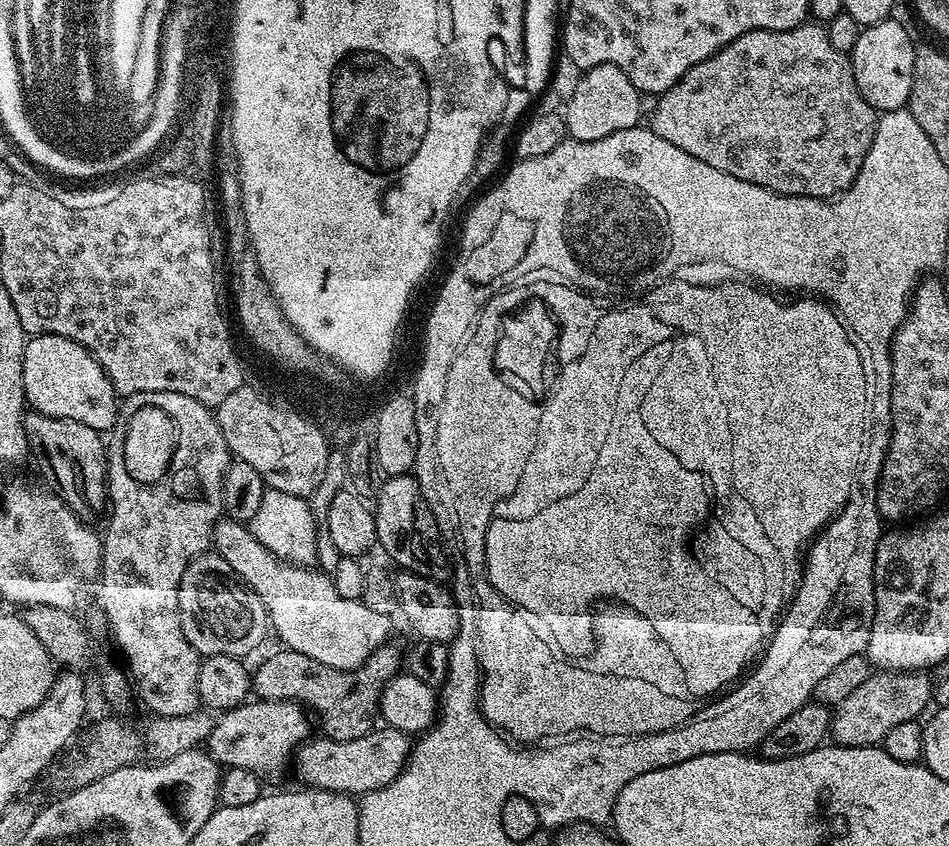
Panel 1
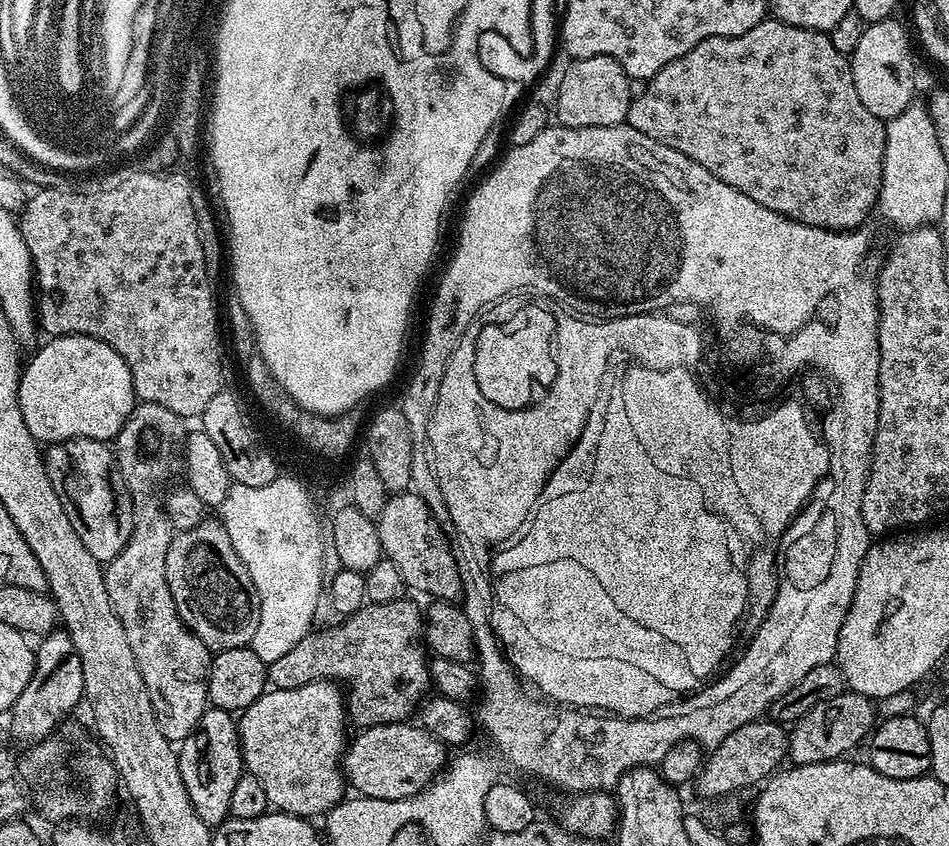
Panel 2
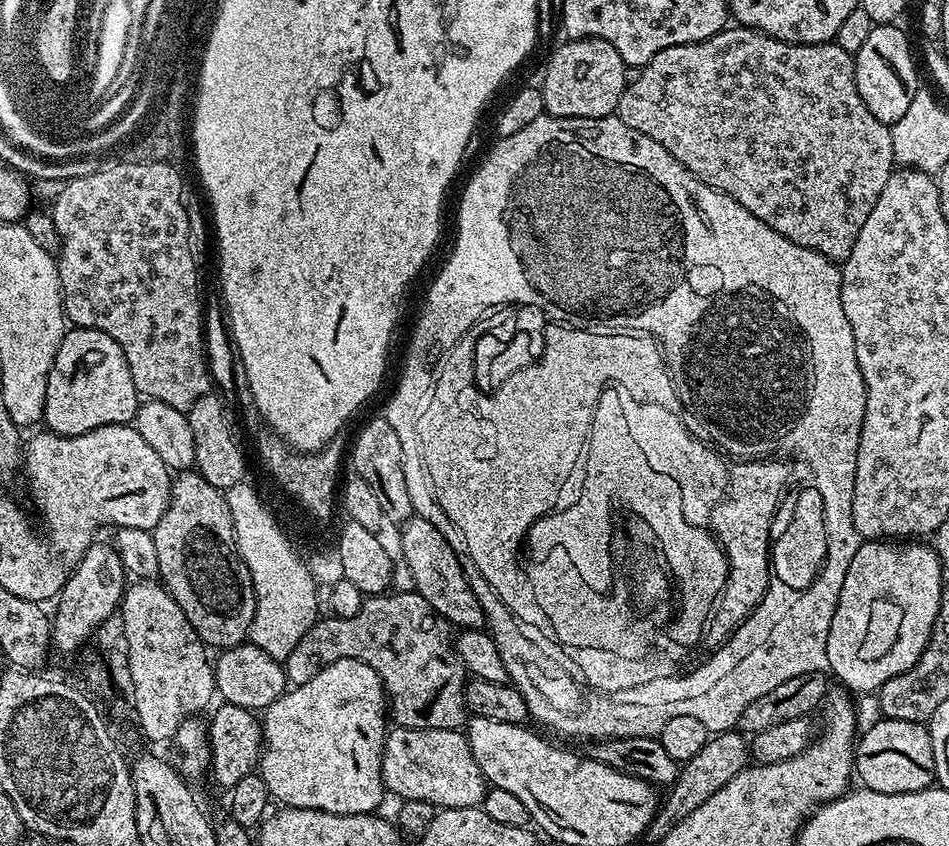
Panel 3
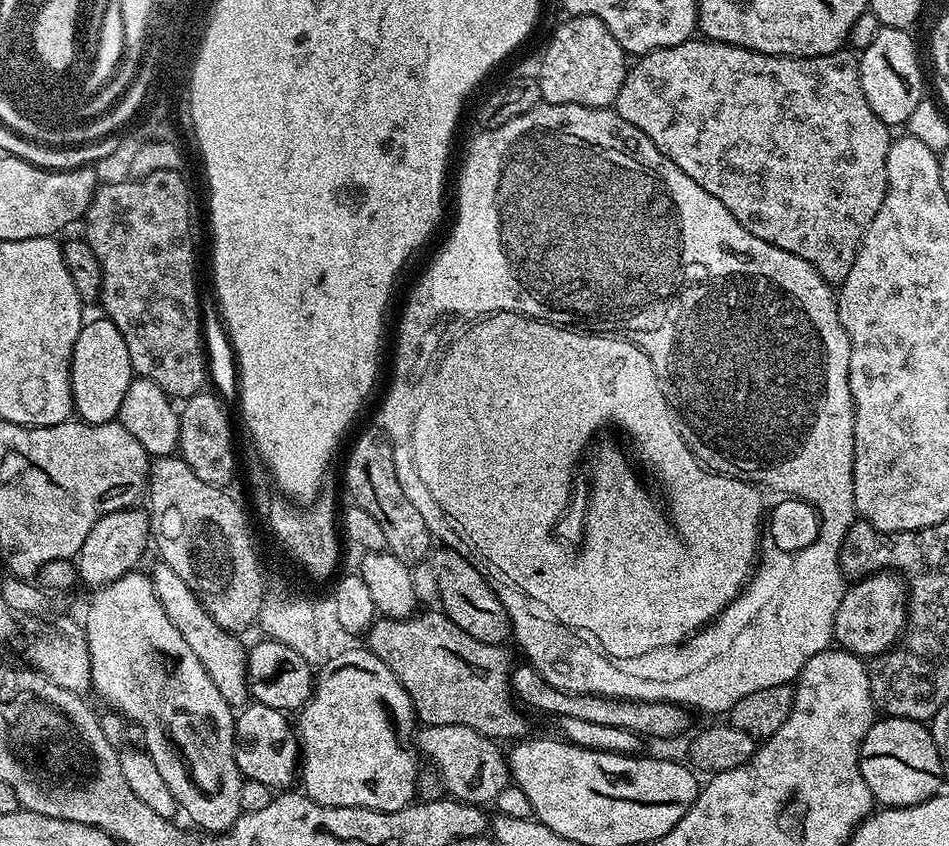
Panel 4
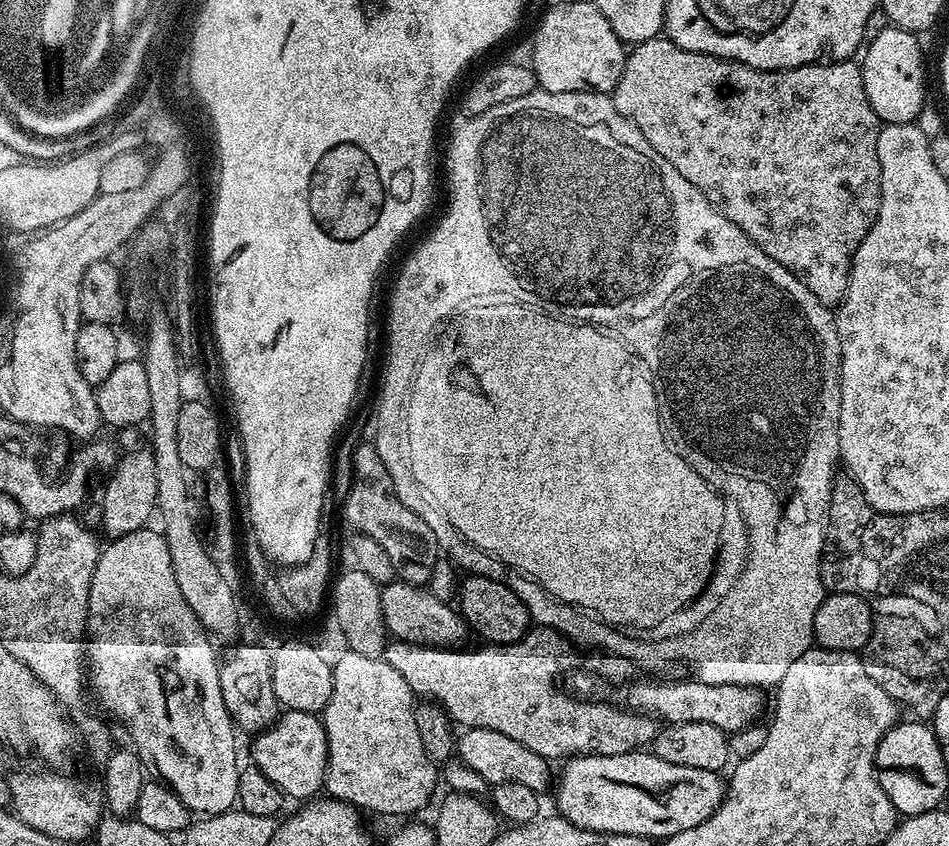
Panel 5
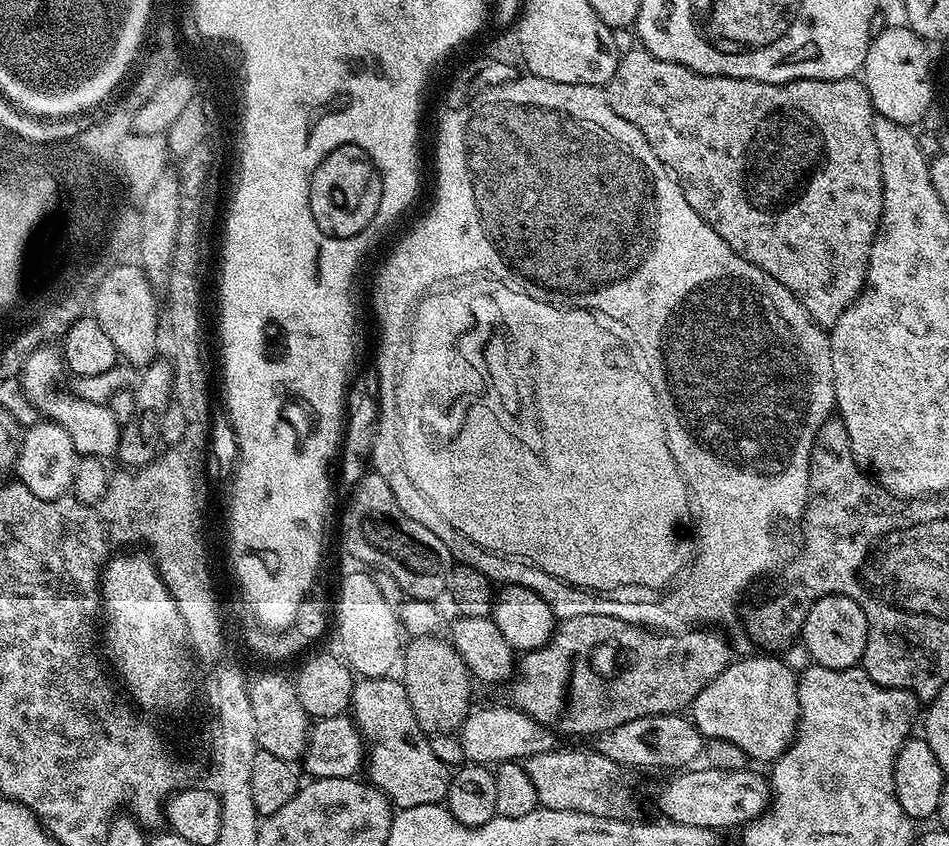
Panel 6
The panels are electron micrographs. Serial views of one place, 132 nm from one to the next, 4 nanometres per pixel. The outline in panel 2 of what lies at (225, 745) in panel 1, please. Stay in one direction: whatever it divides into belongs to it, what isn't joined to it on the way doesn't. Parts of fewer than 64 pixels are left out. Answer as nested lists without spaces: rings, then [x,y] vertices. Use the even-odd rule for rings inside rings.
[[[315,680],[297,688],[266,690],[238,716],[240,752],[244,755],[247,775],[258,778],[266,790],[269,805],[277,812],[305,818],[323,817],[346,796],[346,781],[342,771],[342,757],[346,747],[346,696],[339,683]]]

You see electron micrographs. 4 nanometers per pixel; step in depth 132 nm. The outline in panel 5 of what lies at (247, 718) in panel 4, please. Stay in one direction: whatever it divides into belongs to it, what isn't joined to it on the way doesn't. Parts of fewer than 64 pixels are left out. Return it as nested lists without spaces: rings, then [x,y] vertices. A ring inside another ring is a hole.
[[[285,711],[271,728],[259,733],[253,740],[256,741],[252,744],[251,763],[262,770],[262,774],[269,776],[274,786],[281,788],[289,801],[311,801],[319,793],[316,791],[325,787],[328,774],[328,735],[324,729],[324,721],[317,713]]]

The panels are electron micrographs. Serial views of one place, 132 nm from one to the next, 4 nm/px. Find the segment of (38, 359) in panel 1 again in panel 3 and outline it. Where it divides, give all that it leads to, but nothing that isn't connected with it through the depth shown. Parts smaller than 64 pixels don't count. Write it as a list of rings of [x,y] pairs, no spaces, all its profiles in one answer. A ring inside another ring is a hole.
[[[73,327],[65,331],[58,346],[58,354],[54,354],[54,362],[50,366],[46,382],[43,427],[49,432],[57,432],[59,436],[77,436],[90,430],[98,430],[98,426],[132,424],[137,409],[138,393],[130,374],[130,366],[126,366],[126,354],[122,354],[122,346],[118,346],[118,342],[110,338],[110,334],[102,334],[102,330]]]

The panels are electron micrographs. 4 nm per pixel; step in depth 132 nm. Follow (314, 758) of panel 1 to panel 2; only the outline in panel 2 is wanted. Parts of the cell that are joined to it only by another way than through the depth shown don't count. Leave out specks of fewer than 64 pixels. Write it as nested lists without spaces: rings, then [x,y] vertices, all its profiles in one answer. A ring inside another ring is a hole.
[[[415,723],[379,724],[355,734],[344,749],[342,771],[347,787],[361,796],[379,800],[410,798],[423,792],[446,767],[445,745]]]

